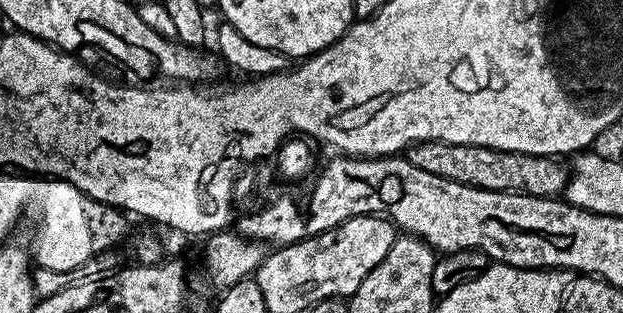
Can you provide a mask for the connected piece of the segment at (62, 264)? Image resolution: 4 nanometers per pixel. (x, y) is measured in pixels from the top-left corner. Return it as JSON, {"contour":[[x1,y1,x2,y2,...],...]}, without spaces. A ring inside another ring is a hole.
{"contour":[[35,178,32,180,35,181,28,186,27,192,39,203,39,225,35,228,35,252,33,248,33,260,38,267,40,264,47,272,71,272,74,268,89,263,94,256,102,257,126,234,128,217,120,209,94,200,67,180,58,178]]}

